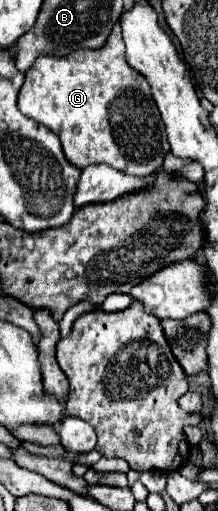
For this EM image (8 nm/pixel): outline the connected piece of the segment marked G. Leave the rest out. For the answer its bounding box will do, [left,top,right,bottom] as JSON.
[18,24,170,178]

